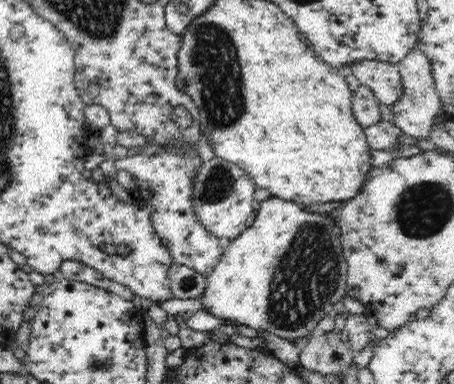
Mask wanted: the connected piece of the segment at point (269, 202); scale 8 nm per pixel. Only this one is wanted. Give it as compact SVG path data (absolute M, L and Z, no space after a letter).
M269 196L257 204L253 225L226 242L219 264L207 277L203 305L225 324L234 321L288 340L309 336L317 323L330 315L333 305L347 294L348 264L343 254L343 230L331 212L309 212L303 204L277 196Z

